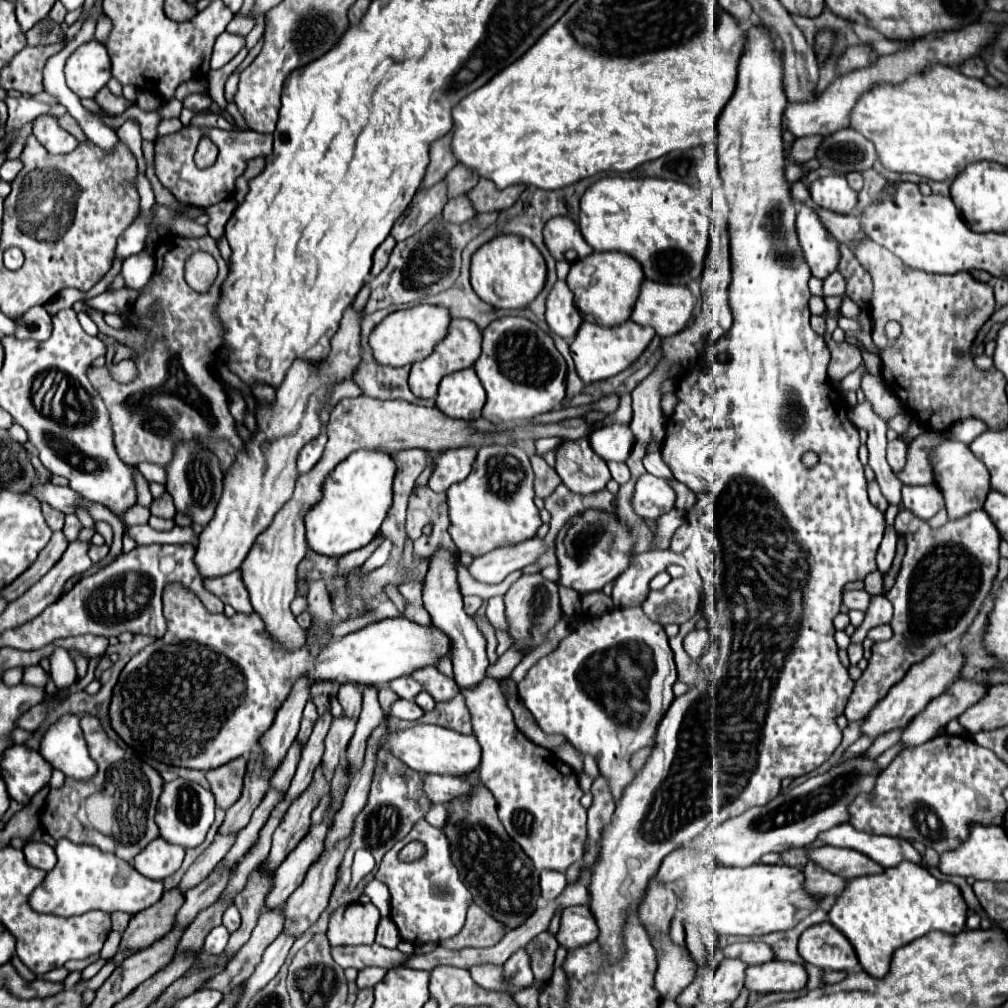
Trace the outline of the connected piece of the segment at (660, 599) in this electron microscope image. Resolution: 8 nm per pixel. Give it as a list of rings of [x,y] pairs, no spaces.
[[[680,577],[672,579],[660,591],[650,591],[648,599],[642,603],[642,609],[652,621],[660,625],[668,623],[682,625],[698,611],[698,605],[700,605],[698,587],[690,581],[690,577]]]

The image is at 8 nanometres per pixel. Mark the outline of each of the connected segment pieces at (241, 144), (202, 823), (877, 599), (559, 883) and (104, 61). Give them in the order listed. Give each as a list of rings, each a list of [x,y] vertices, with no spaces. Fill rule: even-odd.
[[[182,127],[180,133],[172,133],[156,141],[156,175],[160,183],[174,193],[174,197],[186,205],[206,209],[218,201],[232,197],[234,181],[246,169],[246,163],[258,155],[270,155],[272,141],[240,141],[240,131],[222,131],[222,129],[196,129],[196,127]],[[202,135],[208,135],[212,143],[218,147],[218,159],[212,167],[198,169],[194,163],[194,153]]]
[[[178,777],[170,783],[164,783],[162,795],[158,799],[158,813],[156,813],[156,823],[160,827],[160,835],[168,843],[182,845],[184,849],[198,847],[204,841],[210,825],[214,823],[214,809],[216,809],[216,803],[214,803],[212,791],[200,787],[198,783],[186,781],[182,777]]]
[[[874,595],[868,609],[866,609],[866,617],[862,621],[862,625],[856,627],[854,635],[850,637],[850,643],[862,643],[866,633],[876,627],[876,625],[882,625],[882,623],[890,623],[892,619],[892,605],[890,601],[884,597],[884,595]]]
[[[542,871],[540,887],[542,887],[542,897],[556,899],[566,887],[566,877],[560,871]]]
[[[96,39],[80,45],[66,59],[68,87],[80,97],[94,97],[110,81],[110,57]]]

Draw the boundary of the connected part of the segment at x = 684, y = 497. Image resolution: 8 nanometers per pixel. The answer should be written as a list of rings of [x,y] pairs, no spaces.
[[[676,483],[674,485],[674,489],[678,487],[678,509],[682,509],[682,511],[688,511],[692,505],[694,505],[694,501],[696,501],[696,495],[693,491],[688,489],[688,487],[684,487],[682,483]]]

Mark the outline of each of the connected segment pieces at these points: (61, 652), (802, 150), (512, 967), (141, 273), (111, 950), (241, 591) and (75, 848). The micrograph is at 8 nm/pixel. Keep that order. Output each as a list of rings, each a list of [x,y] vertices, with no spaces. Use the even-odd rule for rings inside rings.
[[[56,649],[50,657],[50,675],[58,689],[70,687],[76,681],[76,667],[66,649]]]
[[[804,137],[804,139],[796,139],[790,147],[790,161],[796,161],[796,163],[806,163],[814,157],[818,145],[820,145],[822,137]]]
[[[526,947],[512,953],[512,957],[504,963],[504,975],[512,981],[512,985],[516,989],[522,989],[522,987],[528,987],[534,983],[534,975],[530,969],[530,957],[528,957]]]
[[[146,249],[140,255],[128,257],[120,271],[126,289],[142,289],[150,281],[152,273],[154,273],[154,257]]]
[[[110,933],[100,952],[100,958],[109,959],[116,955],[121,941],[122,935],[120,933]]]
[[[232,571],[226,577],[206,579],[204,587],[218,599],[222,599],[226,605],[232,605],[238,613],[252,613],[252,605],[248,599],[248,591],[242,583],[240,571]]]
[[[68,839],[56,843],[58,863],[46,875],[44,883],[30,895],[30,905],[38,913],[50,913],[60,917],[82,915],[86,911],[98,909],[106,913],[126,911],[138,913],[160,901],[164,895],[164,883],[140,875],[128,861],[120,861],[112,853],[102,853],[92,845],[76,845]]]

